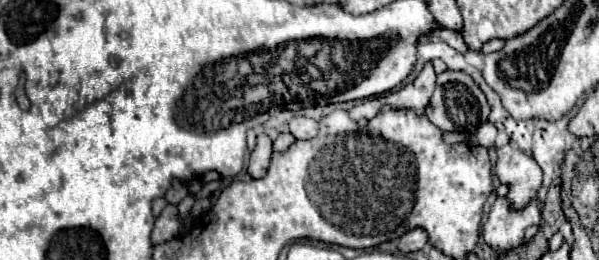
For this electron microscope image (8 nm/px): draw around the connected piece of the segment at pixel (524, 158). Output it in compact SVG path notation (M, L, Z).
M510 145L498 147L496 153L496 177L500 183L508 185L506 199L510 199L510 207L518 211L518 207L526 207L526 203L538 195L542 187L542 169L532 157Z

